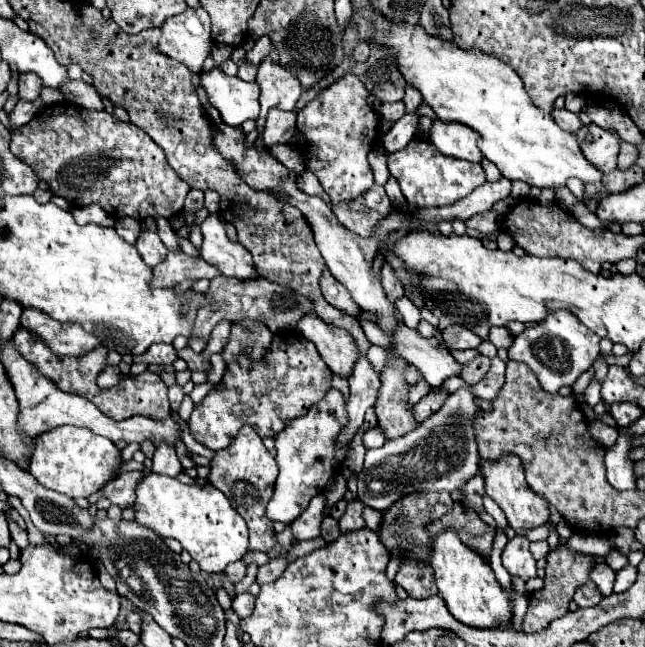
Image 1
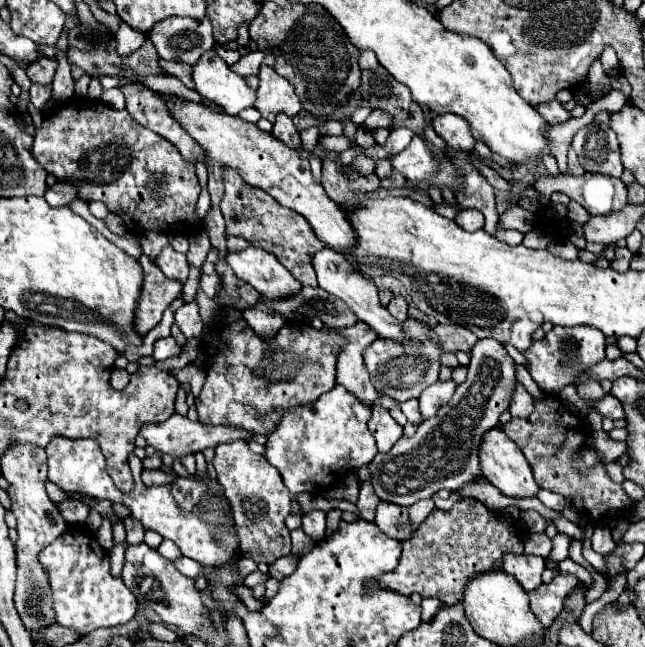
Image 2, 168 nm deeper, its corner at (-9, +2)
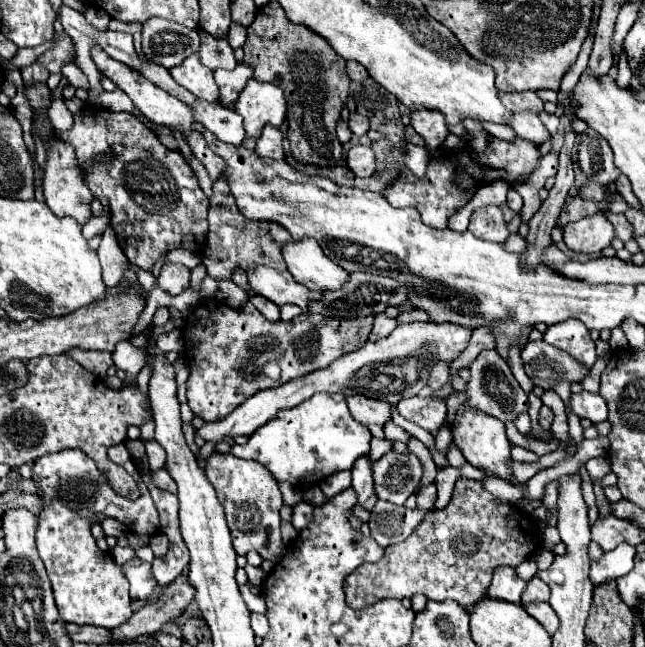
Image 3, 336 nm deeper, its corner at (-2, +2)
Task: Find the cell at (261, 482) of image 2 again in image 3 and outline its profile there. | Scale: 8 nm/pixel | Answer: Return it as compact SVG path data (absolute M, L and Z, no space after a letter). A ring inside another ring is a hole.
M212 454L208 458L206 476L214 486L218 500L222 502L236 554L244 556L250 550L256 550L264 560L278 562L286 550L280 538L278 514L284 502L274 476L254 460L242 460L228 454Z

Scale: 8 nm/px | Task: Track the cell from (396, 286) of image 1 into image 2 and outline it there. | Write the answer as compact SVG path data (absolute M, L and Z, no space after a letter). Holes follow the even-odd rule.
M393 296L393 300L387 304L387 310L401 322L407 320L407 300L403 296Z

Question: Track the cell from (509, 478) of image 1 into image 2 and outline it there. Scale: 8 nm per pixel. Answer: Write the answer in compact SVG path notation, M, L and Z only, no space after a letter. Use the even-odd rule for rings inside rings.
M493 428L483 444L481 444L481 472L485 476L487 482L491 482L503 496L511 496L511 498L531 498L539 492L537 482L533 480L529 462L525 460L523 452L517 448L517 444L513 444L513 440L509 440L505 436L503 430Z

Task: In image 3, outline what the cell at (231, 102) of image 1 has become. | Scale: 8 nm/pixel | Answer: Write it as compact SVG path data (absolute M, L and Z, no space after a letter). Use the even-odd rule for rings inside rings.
M198 54L188 56L182 64L170 68L168 72L180 86L190 90L194 96L206 102L218 102L218 86L214 82L212 70L200 64Z

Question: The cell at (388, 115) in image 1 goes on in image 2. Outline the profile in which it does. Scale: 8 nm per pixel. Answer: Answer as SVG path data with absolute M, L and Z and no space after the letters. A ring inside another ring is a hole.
M373 110L371 116L365 120L365 126L369 130L375 130L375 128L389 128L393 122L393 116L389 116L389 112L381 112L381 110Z

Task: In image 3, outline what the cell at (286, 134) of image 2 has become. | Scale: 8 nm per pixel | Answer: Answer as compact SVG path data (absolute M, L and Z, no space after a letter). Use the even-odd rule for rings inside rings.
M266 126L262 136L256 140L256 156L258 158L272 158L272 160L282 160L284 150L282 150L282 132L278 128Z

